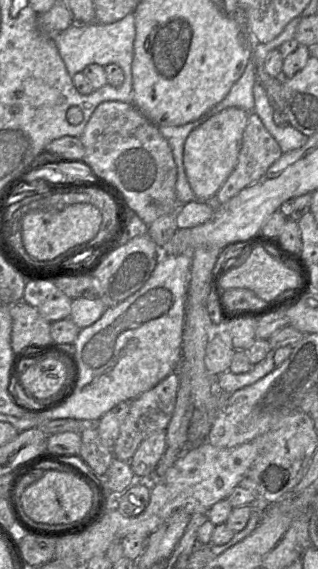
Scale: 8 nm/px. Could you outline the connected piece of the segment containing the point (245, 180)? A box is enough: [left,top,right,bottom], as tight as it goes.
[215,112,282,204]

